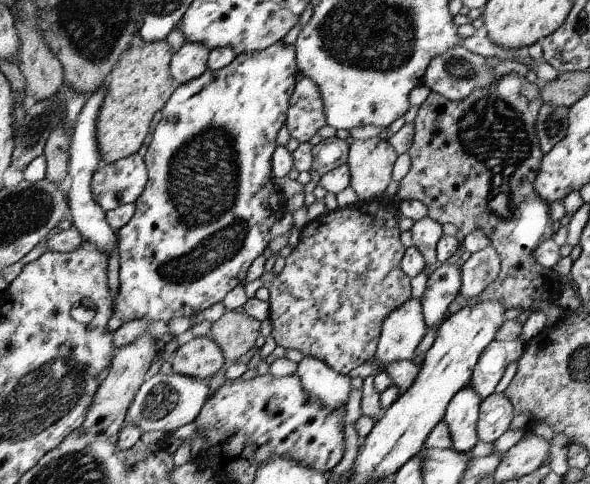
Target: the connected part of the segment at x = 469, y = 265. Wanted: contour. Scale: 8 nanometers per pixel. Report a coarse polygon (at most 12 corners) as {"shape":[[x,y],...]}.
{"shape":[[492,244],[460,264],[464,298],[478,296],[497,278]]}

